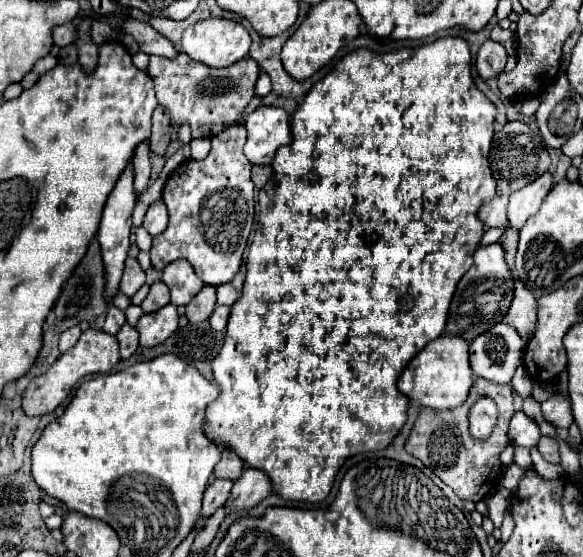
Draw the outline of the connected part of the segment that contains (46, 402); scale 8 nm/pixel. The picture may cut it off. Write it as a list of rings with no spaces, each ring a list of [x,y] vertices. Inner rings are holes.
[[[86,329],[78,343],[62,353],[56,363],[40,377],[32,379],[30,385],[26,387],[24,395],[22,395],[22,409],[28,417],[42,417],[46,413],[52,413],[70,393],[70,389],[84,377],[84,375],[94,375],[94,373],[108,373],[116,363],[120,361],[118,355],[118,341],[114,335],[108,335],[104,331],[98,329]]]

